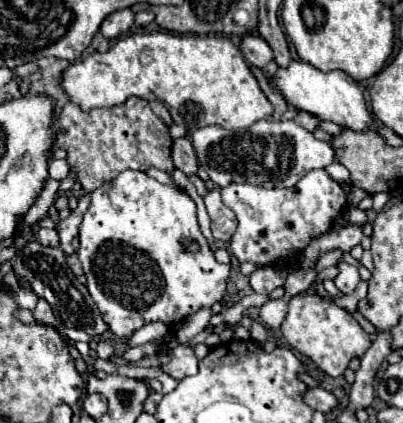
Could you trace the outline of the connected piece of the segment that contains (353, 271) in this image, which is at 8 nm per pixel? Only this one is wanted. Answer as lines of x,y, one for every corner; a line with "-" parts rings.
339,263
337,269
339,269
339,273
337,273
337,277
333,279
333,283
335,283
345,295
353,293
353,289
357,287
357,283
361,281
357,267
351,267
351,265
347,265
347,263

